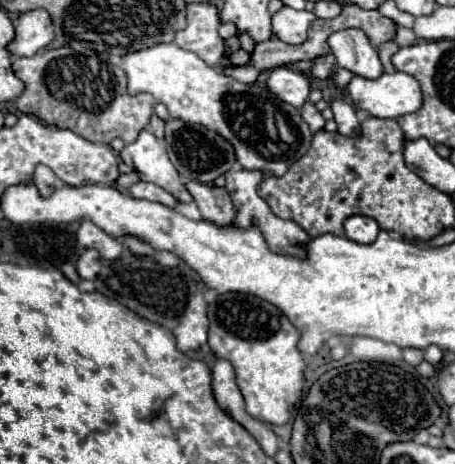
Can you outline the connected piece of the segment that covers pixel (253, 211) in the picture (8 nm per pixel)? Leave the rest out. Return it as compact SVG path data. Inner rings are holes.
M229 170L225 174L227 180L227 192L233 200L235 206L235 220L237 226L241 228L249 228L249 226L257 226L267 242L267 246L271 246L271 250L275 250L277 254L291 254L291 256L303 256L303 248L301 244L305 244L309 240L309 236L303 232L301 226L297 226L291 220L281 220L277 218L271 208L267 206L267 202L257 194L257 186L259 182L265 178L265 174L259 174L259 170Z

